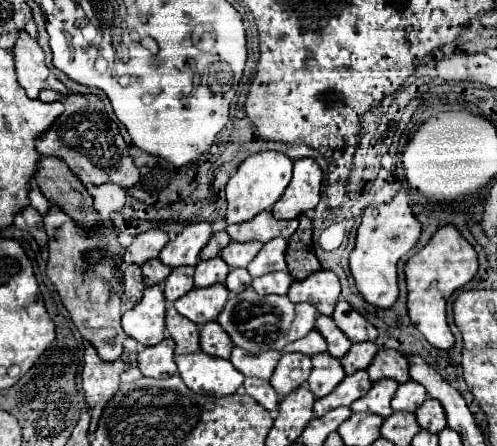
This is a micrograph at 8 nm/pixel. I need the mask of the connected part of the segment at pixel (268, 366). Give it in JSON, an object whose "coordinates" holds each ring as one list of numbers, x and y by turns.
{"coordinates":[[233,348,231,364,243,376,255,376,255,378,269,380,279,358,281,358,281,352,277,352,277,350,267,350,267,352,261,352,261,354,249,354,243,348]]}

